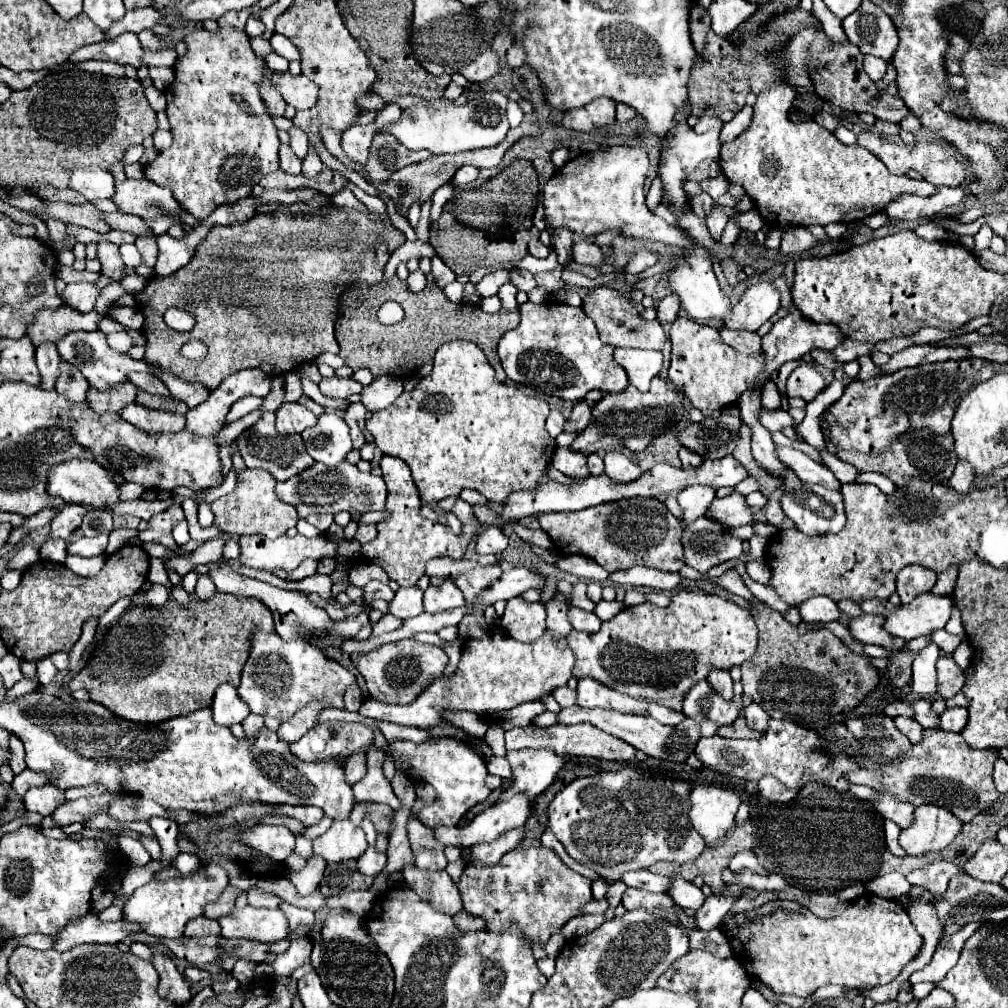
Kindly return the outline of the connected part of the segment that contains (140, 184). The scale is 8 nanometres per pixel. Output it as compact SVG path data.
M146 178L116 182L116 194L112 200L122 212L136 214L146 220L156 234L164 234L172 224L182 222L180 214L184 208L176 202L172 190L156 186Z

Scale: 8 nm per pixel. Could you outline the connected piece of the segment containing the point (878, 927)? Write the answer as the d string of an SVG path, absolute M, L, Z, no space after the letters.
M874 894L842 902L830 918L820 918L804 906L798 912L784 908L766 916L756 916L756 912L758 908L726 914L720 930L734 946L734 956L742 968L774 992L806 998L824 984L848 988L888 984L922 948L922 936L916 932L906 906Z

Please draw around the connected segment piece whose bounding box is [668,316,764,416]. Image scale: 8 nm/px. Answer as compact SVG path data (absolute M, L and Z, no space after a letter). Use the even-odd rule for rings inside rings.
M676 318L670 326L672 340L672 364L668 378L670 382L682 390L694 408L698 408L704 416L712 416L714 410L720 410L728 404L736 404L738 396L754 386L756 374L764 370L764 356L744 356L732 346L724 344L718 330L698 324L690 318Z

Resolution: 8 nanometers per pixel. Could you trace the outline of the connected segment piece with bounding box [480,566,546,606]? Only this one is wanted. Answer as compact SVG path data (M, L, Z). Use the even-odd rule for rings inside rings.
M514 566L512 570L506 570L502 574L500 582L496 582L496 586L488 590L488 594L480 594L480 602L484 602L484 606L490 606L498 600L510 600L514 596L520 596L528 588L542 588L544 582L546 576L524 566Z

